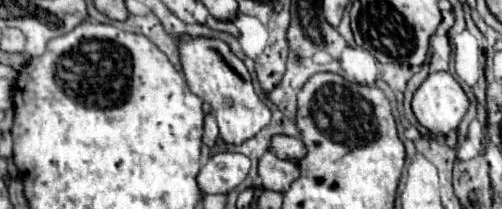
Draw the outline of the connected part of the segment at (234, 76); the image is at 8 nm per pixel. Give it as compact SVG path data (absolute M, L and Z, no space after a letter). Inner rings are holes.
M184 38L180 40L180 58L186 82L190 90L212 106L218 120L220 138L228 144L242 144L256 136L270 122L270 110L260 102L254 92L248 68L244 62L230 52L228 44L210 38Z

